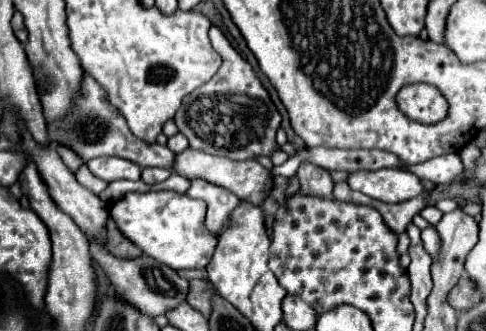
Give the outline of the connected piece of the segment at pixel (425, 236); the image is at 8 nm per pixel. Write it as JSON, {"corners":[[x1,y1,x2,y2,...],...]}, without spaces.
{"corners":[[430,226,430,232,422,232,422,242,424,242,424,248,430,256,436,256,438,250,440,250,440,240,438,240,438,232,434,226]]}

